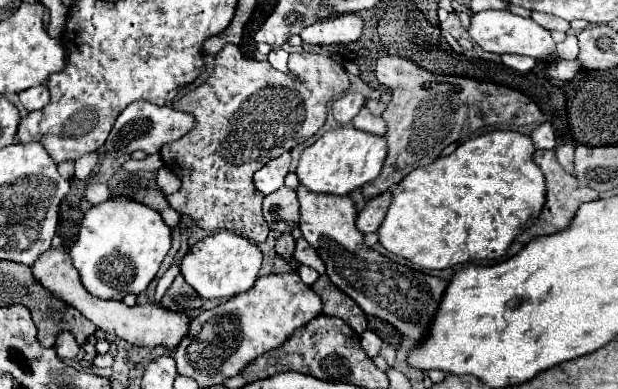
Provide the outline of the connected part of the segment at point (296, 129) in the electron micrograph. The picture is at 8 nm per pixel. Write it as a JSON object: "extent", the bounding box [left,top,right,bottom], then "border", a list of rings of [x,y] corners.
{"extent":[160,43,350,243],"border":[[[230,43],[216,55],[214,73],[200,87],[196,87],[194,91],[172,103],[174,109],[186,111],[196,119],[196,127],[190,133],[160,149],[160,157],[164,165],[170,171],[174,171],[182,181],[182,187],[166,197],[172,209],[192,217],[206,231],[214,233],[228,229],[228,231],[240,231],[244,237],[252,239],[254,243],[266,241],[270,227],[266,225],[262,215],[264,193],[258,193],[254,189],[254,181],[252,181],[254,173],[260,167],[264,167],[270,159],[276,159],[278,155],[292,151],[298,143],[310,139],[324,125],[328,103],[344,95],[350,87],[346,69],[340,63],[334,63],[326,55],[292,53],[288,61],[288,69],[298,73],[300,81],[294,81],[286,73],[276,71],[268,61],[242,57],[240,49]]]}

